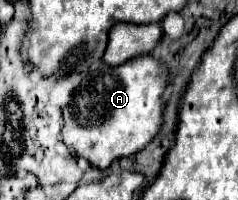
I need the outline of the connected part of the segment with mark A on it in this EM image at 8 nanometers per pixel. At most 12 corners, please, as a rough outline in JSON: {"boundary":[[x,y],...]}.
{"boundary":[[99,64],[63,108],[61,138],[93,168],[143,150],[167,68]]}

